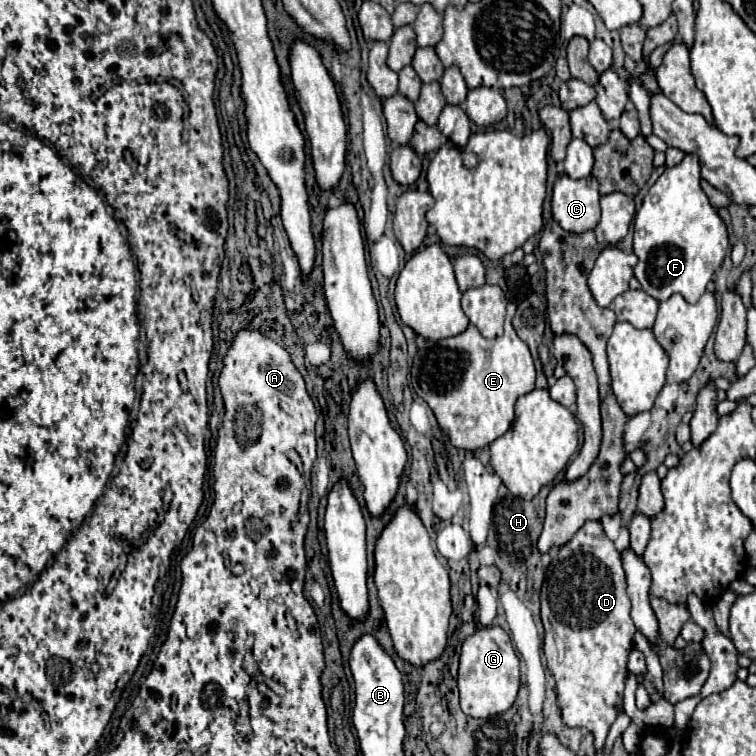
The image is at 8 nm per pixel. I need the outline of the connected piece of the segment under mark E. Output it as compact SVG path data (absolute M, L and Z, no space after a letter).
M511 317L505 321L505 333L495 339L485 339L475 325L469 325L463 333L439 341L425 341L423 349L413 359L411 385L415 393L431 407L439 427L449 435L457 449L481 449L501 437L513 423L515 401L535 389L535 367L529 347L519 339L511 325Z

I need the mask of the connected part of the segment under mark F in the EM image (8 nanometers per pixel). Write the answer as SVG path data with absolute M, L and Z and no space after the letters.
M685 155L679 165L663 171L637 211L633 231L633 253L639 259L633 273L643 291L657 301L681 293L687 303L697 303L729 247L727 227L701 189L699 157Z

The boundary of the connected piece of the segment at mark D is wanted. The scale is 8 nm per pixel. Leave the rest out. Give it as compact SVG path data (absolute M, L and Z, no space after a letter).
M587 521L575 537L559 549L557 559L551 561L543 589L541 589L541 617L545 625L543 651L547 667L557 681L557 705L567 727L581 727L595 735L597 751L603 749L607 733L615 717L623 711L623 687L627 679L627 657L633 649L633 635L637 627L631 617L631 601L625 591L625 573L621 555L613 541L607 539L599 521Z

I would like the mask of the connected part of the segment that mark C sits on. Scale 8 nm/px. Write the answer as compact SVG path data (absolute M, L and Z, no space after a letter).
M559 177L553 187L553 219L569 233L585 233L599 223L599 189L595 177Z

